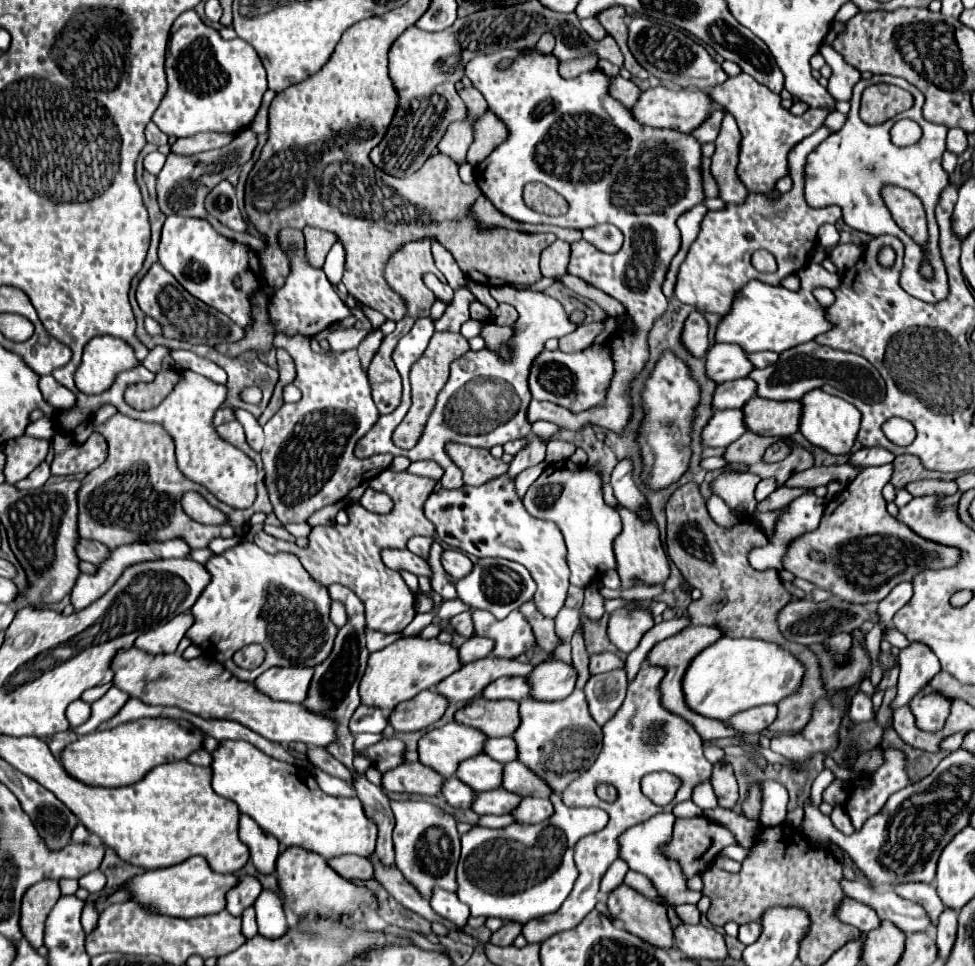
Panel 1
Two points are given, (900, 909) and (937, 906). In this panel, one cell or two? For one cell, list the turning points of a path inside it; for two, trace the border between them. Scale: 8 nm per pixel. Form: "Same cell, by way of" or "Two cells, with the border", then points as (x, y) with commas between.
Two cells, with the border (891, 887), (896, 892), (896, 895), (922, 906), (932, 922), (932, 928)

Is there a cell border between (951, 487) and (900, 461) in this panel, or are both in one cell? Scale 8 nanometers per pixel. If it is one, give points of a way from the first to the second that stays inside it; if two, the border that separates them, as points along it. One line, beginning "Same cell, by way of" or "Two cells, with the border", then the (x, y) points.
Two cells, with the border (905, 487), (907, 486), (907, 484), (919, 480), (938, 480)

